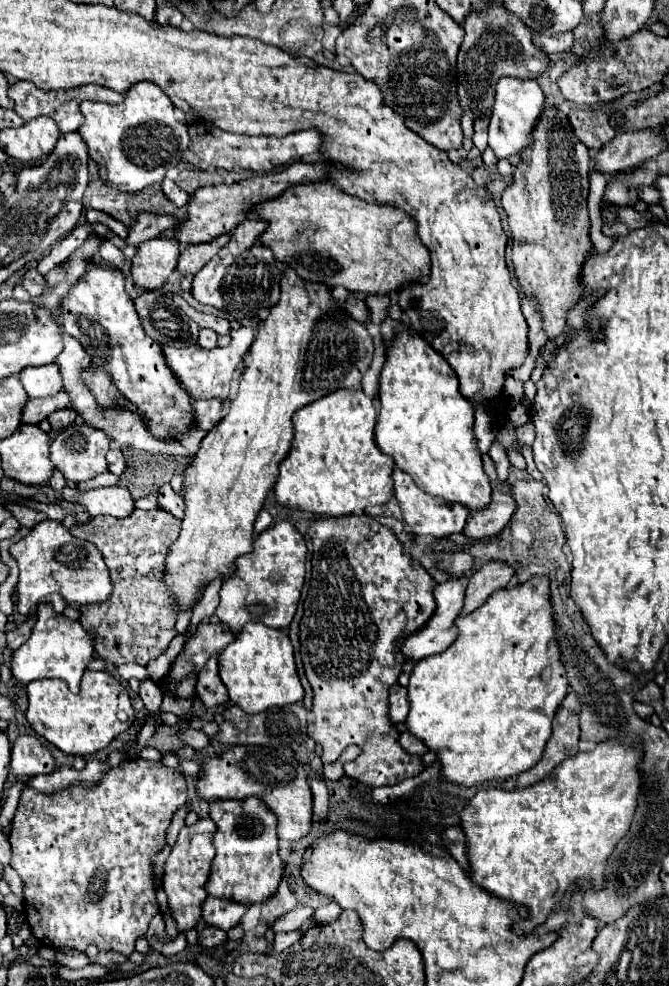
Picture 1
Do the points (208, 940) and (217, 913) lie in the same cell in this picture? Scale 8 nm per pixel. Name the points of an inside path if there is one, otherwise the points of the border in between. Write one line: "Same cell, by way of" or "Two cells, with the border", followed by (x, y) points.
Two cells, with the border (208, 925), (216, 926), (217, 928), (221, 928), (221, 930), (227, 931)

